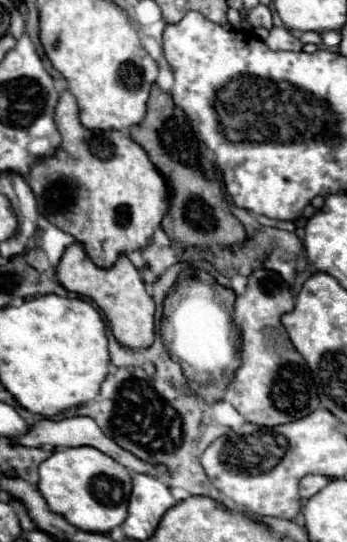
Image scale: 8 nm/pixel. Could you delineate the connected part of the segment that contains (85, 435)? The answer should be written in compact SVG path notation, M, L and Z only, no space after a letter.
M73 416L73 418L63 418L63 420L47 420L47 418L45 418L45 420L37 422L35 426L31 426L29 432L17 440L17 444L29 446L29 448L33 448L33 446L37 446L37 448L39 448L39 446L53 446L53 448L63 448L63 446L93 446L93 448L105 452L107 456L111 456L113 460L117 460L119 464L123 464L125 468L129 468L129 470L133 470L133 472L151 474L151 476L159 476L159 478L169 476L167 466L163 466L163 464L153 466L153 464L149 464L149 462L143 462L143 460L137 458L135 454L131 454L131 452L127 452L125 448L121 448L115 440L111 440L109 436L105 436L103 430L97 426L97 422L95 422L93 418L83 418L83 416Z

